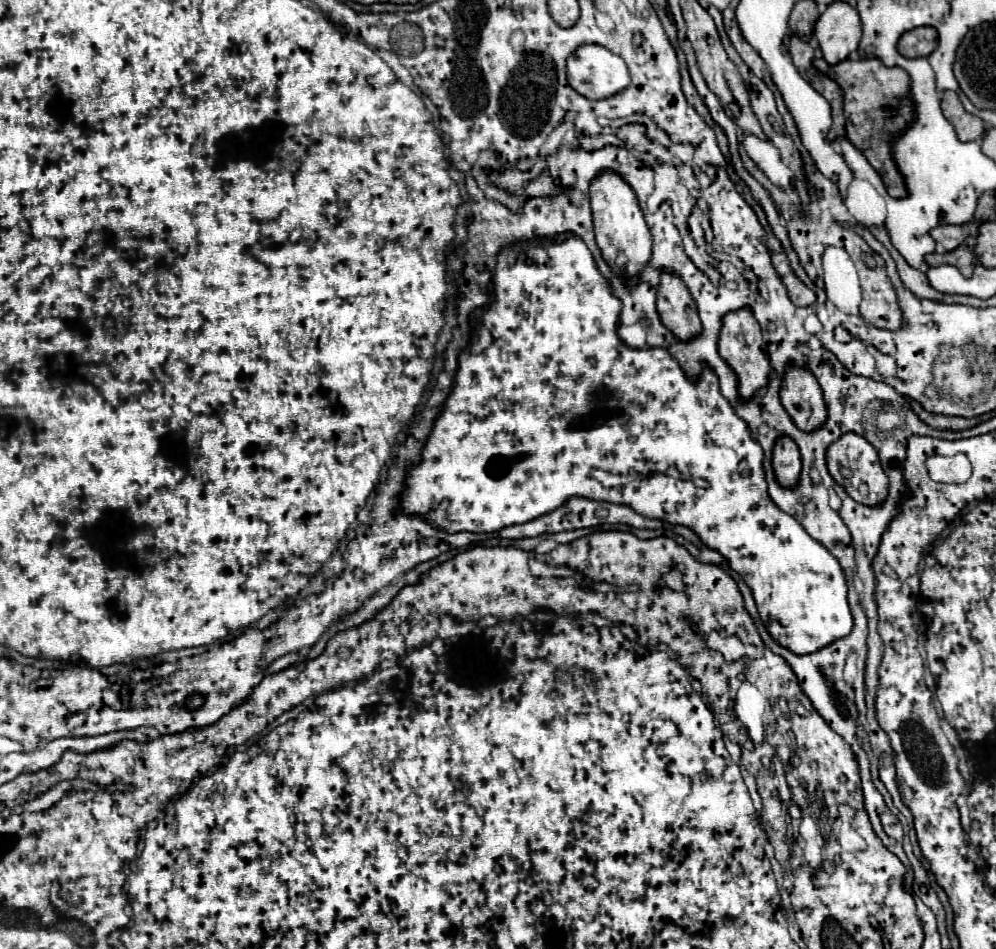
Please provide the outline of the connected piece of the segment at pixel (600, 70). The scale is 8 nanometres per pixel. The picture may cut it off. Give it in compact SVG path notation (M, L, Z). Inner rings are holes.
M583 44L575 50L575 54L571 54L567 58L567 80L573 90L577 90L581 96L585 96L589 100L609 98L609 96L621 92L631 82L625 60L599 44Z

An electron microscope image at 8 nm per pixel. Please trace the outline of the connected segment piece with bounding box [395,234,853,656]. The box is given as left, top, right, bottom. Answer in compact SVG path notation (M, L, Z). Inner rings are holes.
M569 234L565 240L545 240L547 246L553 248L555 244L555 254L549 254L547 264L535 264L531 258L529 260L517 260L516 265L505 266L505 252L497 256L495 270L491 274L491 284L495 290L489 292L489 304L481 306L487 308L482 314L483 326L487 327L493 337L491 348L487 348L483 354L471 354L469 348L463 348L459 354L459 368L455 372L451 392L435 418L433 430L425 440L425 446L421 450L421 460L413 466L407 468L405 474L405 484L403 492L399 496L399 506L395 512L403 512L409 516L415 514L427 514L429 510L437 508L439 502L449 500L447 506L447 520L449 526L445 532L497 532L505 526L513 524L523 524L529 522L537 516L543 516L555 508L559 508L567 498L571 496L585 496L591 500L605 500L613 504L625 504L637 510L639 514L645 514L649 518L659 518L671 524L683 524L691 528L705 546L711 550L717 550L729 566L745 580L745 584L751 588L751 594L755 598L757 610L761 618L771 622L775 628L775 640L779 646L795 652L795 654L811 654L817 652L829 644L833 644L839 638L845 638L853 630L853 616L849 612L847 604L847 584L845 584L845 574L837 562L837 558L817 540L813 540L801 524L779 510L775 502L767 494L767 480L763 472L763 450L759 442L751 436L751 430L745 420L741 420L729 402L719 392L717 386L717 374L705 366L699 374L697 380L689 380L689 376L683 372L683 368L677 364L677 360L671 356L669 350L665 348L629 348L621 338L617 338L617 324L619 324L619 312L621 312L621 300L611 292L611 282L599 272L591 250L587 244L575 236ZM689 478L703 478L709 482L709 488L697 488Z

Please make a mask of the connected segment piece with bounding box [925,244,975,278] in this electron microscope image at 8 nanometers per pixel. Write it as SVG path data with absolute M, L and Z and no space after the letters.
M961 244L953 252L933 252L933 254L927 254L925 262L929 266L943 266L943 264L957 266L959 272L965 278L971 278L973 268L975 268L975 256L973 256L973 252L971 252L971 248L967 244Z

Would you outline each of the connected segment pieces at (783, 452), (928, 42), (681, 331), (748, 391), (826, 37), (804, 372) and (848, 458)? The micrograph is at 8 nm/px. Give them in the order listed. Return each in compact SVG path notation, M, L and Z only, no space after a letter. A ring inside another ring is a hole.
M779 436L773 446L773 470L781 486L793 486L801 472L801 454L793 438Z
M925 26L925 28L913 28L905 32L899 38L897 50L905 58L919 58L919 56L929 56L937 46L937 30Z
M659 270L657 310L659 310L661 322L679 340L689 340L701 332L697 306L689 294L685 282L673 272Z
M747 306L733 310L733 312L727 312L721 322L723 322L723 326L721 326L721 332L719 332L719 354L737 372L739 394L743 398L751 398L759 388L767 386L767 376L769 376L769 370L771 370L759 322L755 320L751 308L747 308Z
M833 2L819 16L813 34L827 64L833 66L837 62L843 62L853 52L857 52L861 40L859 14L847 2Z
M789 364L781 384L781 402L799 430L811 432L825 422L827 408L817 378L809 368Z
M847 432L839 440L835 440L827 448L827 468L829 468L829 474L835 478L835 482L841 484L855 502L861 502L861 504L867 504L867 506L875 506L877 502L883 502L885 500L887 476L885 476L885 472L883 472L883 468L879 464L877 450L863 436L859 436L855 432ZM841 466L847 466L853 472L853 478L851 480L845 480L839 474L839 468Z

